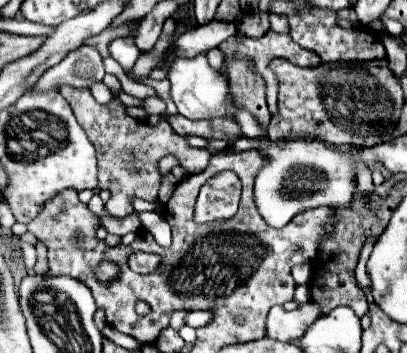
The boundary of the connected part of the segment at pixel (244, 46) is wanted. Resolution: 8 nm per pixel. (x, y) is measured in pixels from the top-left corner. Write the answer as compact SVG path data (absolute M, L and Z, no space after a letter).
M286 34L286 36L270 36L270 38L268 38L268 36L262 38L227 38L227 40L219 46L219 50L223 52L225 60L233 60L233 58L239 56L239 58L243 58L245 62L249 62L249 64L255 66L255 70L257 70L257 72L263 76L263 80L265 80L265 86L267 86L267 104L269 104L269 112L271 112L271 114L277 114L278 112L278 81L276 76L271 74L271 70L267 68L269 60L271 60L271 58L285 58L285 60L289 60L289 62L295 64L295 66L309 66L309 68L315 68L315 66L321 64L321 60L317 58L315 52L307 50L307 48L301 48L299 44L293 44L293 40L289 34Z

